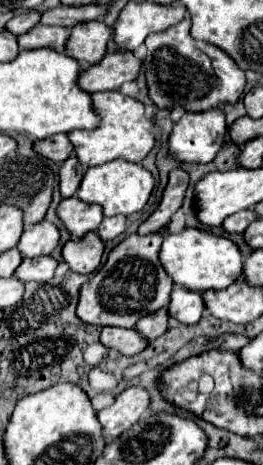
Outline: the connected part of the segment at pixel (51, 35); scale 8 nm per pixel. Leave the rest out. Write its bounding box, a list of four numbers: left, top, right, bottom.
[18,24,70,52]

